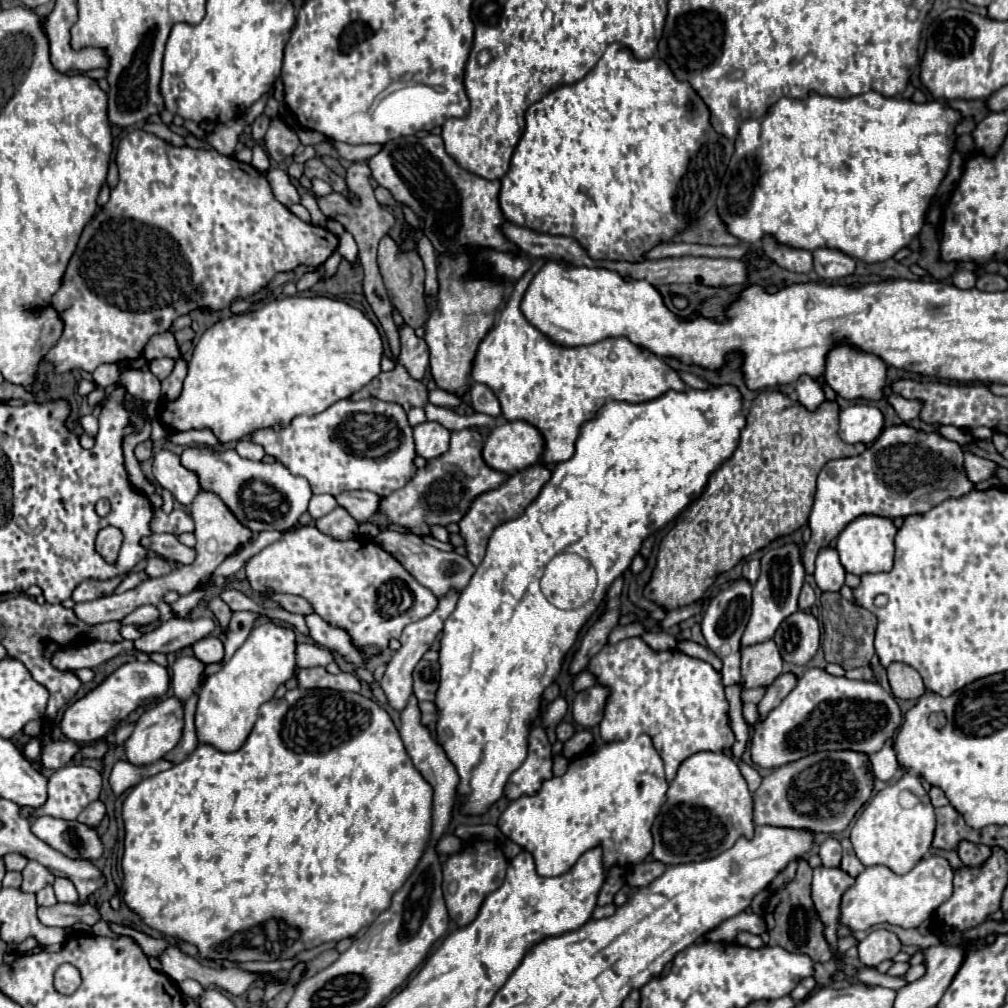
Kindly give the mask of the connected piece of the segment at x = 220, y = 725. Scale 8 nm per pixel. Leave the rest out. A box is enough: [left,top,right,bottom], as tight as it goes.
[195,623,295,751]

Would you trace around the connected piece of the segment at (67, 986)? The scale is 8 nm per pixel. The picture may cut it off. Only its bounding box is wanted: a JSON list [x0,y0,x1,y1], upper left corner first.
[55,965,81,995]

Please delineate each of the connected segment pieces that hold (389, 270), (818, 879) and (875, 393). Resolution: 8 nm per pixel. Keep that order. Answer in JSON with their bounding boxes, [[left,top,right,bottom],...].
[[377,237,429,329],[813,867,855,949],[825,343,887,399]]

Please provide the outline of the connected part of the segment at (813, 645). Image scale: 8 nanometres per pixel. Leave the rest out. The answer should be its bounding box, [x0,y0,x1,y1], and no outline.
[773,611,819,667]

